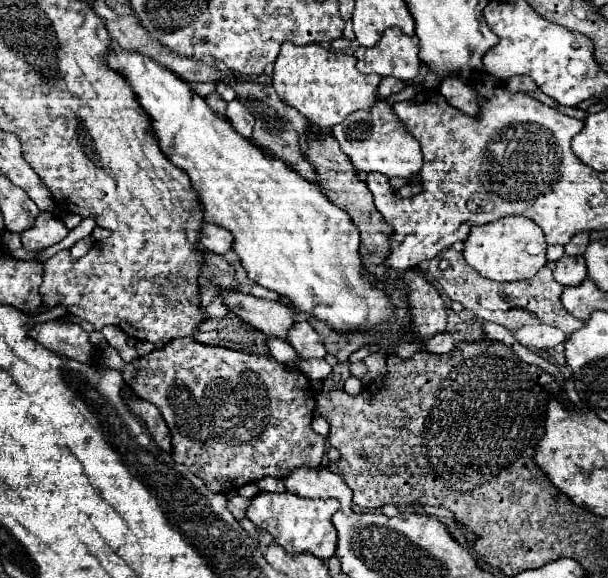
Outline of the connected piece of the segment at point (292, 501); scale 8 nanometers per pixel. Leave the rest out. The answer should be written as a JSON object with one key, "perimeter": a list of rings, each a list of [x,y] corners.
{"perimeter":[[[261,492],[252,498],[246,510],[246,516],[256,527],[268,532],[276,544],[286,548],[290,554],[310,552],[320,560],[328,560],[336,552],[338,534],[332,524],[334,512],[340,508],[338,500],[320,500],[320,498],[300,498],[294,494]]]}

